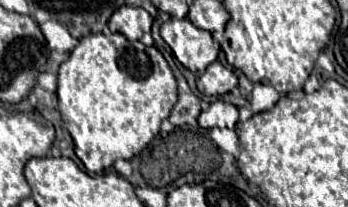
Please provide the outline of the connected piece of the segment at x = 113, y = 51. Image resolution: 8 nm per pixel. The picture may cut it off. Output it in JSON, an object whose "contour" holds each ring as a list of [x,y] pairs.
{"contour":[[[92,33],[80,39],[70,57],[60,65],[56,95],[58,111],[74,141],[74,151],[90,175],[102,173],[120,157],[132,159],[147,148],[178,99],[174,73],[156,47],[146,47],[140,41],[134,41],[128,43],[128,47],[118,49],[104,33]]]}

